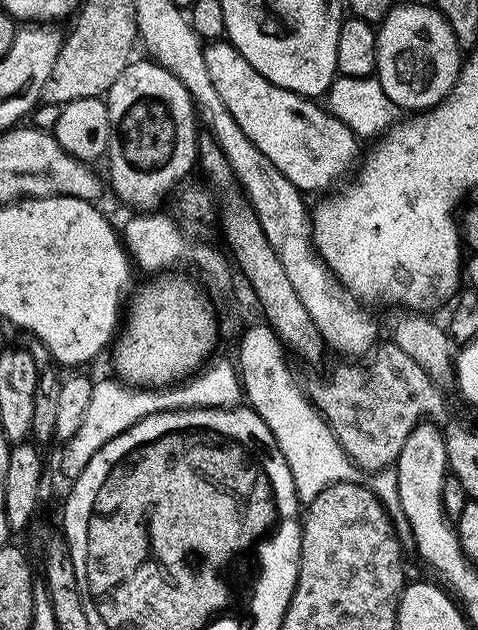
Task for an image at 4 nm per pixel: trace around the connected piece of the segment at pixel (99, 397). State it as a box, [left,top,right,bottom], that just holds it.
[60,362,242,480]

